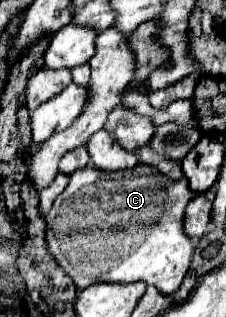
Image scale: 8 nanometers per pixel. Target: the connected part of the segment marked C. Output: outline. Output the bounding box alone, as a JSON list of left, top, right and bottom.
[46,166,194,294]

